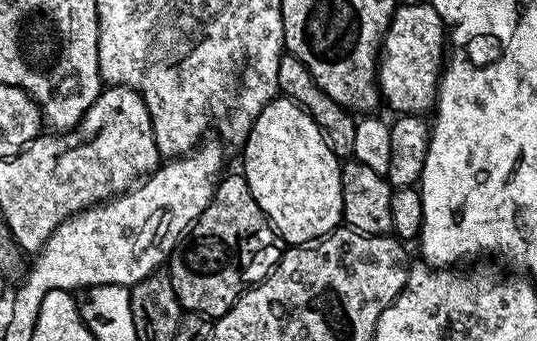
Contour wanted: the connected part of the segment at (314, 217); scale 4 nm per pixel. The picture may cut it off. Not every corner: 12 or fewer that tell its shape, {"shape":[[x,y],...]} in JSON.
{"shape":[[282,94],[241,175],[288,245],[340,227],[340,157]]}

